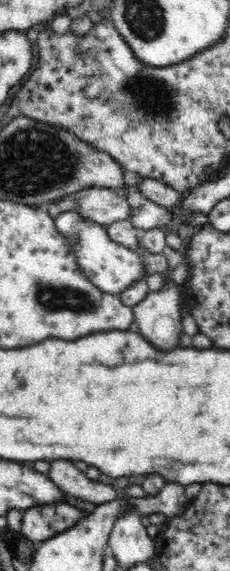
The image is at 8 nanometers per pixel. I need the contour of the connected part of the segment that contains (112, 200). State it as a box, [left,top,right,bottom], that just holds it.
[74,188,131,226]

